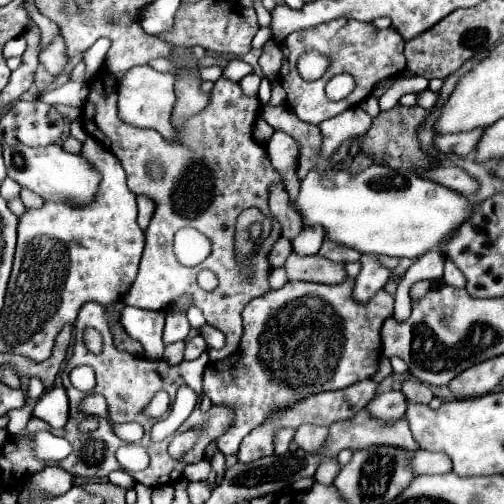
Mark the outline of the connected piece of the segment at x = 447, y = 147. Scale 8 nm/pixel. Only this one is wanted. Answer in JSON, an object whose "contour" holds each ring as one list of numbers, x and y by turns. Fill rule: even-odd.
{"contour":[[474,129,468,133,460,133,460,135,458,133,438,135,438,137,434,137,434,149,438,149,444,155,454,153,458,157,466,157,474,151,476,141,480,139,480,133,482,133,482,129]]}

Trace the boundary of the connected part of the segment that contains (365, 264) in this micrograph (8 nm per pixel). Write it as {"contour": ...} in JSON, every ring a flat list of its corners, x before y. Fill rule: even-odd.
{"contour":[[362,255,360,263,362,263,362,271,356,277,352,299,358,303,368,303,378,291,384,289,386,281,390,279,390,271,382,267,372,255]]}

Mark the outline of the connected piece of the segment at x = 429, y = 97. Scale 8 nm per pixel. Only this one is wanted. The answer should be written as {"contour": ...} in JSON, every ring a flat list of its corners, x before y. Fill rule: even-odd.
{"contour":[[426,89,418,95,418,105,426,110,430,110,436,104,437,96,436,92]]}

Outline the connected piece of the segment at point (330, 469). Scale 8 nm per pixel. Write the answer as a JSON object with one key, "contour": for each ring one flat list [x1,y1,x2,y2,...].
{"contour":[[328,459,328,461,322,461,322,463,320,463,314,479,316,479,318,483,322,483,322,485,332,485,334,477,338,475,338,471,340,471,340,467,338,467,336,459]]}

